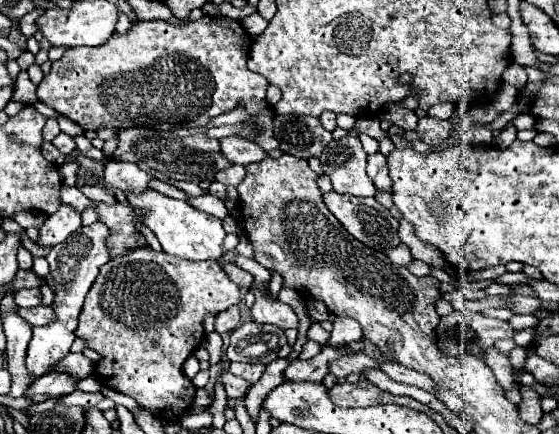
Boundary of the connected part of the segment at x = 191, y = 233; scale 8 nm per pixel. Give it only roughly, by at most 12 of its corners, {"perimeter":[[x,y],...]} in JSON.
{"perimeter":[[157,191],[127,195],[165,253],[223,261],[221,219]]}

